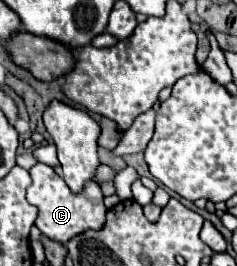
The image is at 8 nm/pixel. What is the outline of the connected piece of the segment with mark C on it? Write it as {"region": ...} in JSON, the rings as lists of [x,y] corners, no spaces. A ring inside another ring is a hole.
{"region":[[[48,164],[32,166],[30,176],[32,176],[32,184],[28,186],[28,202],[40,210],[36,218],[36,226],[44,236],[64,244],[66,240],[70,240],[76,234],[82,234],[88,228],[98,230],[104,226],[104,220],[106,220],[104,194],[96,182],[86,182],[86,186],[82,188],[82,194],[74,194],[68,190],[66,182],[54,172],[54,168],[50,168]]]}

